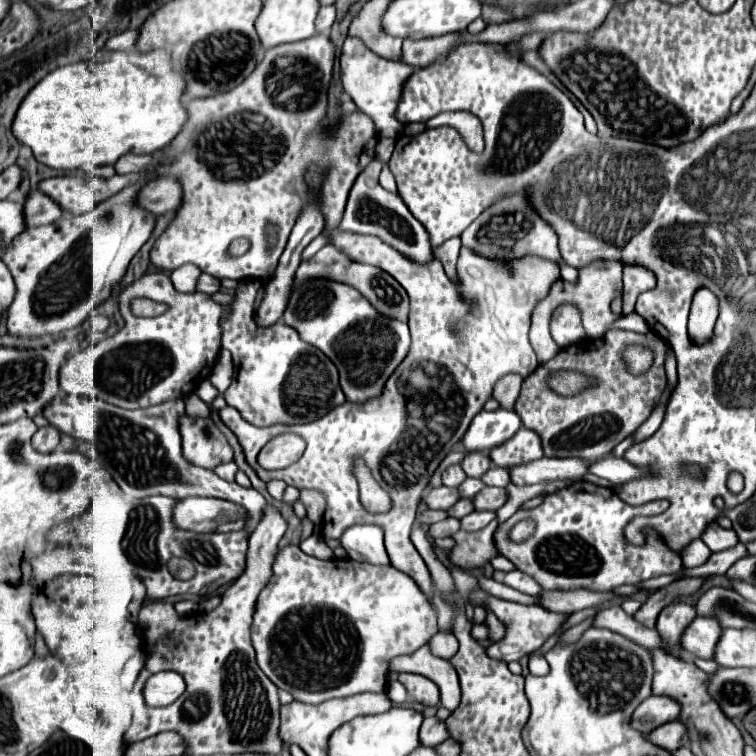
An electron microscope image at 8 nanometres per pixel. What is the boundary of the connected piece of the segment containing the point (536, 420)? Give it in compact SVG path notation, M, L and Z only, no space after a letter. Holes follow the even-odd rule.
M608 330L606 336L598 340L598 344L592 338L570 344L568 348L562 348L552 360L540 364L530 376L524 378L522 392L516 400L516 412L522 418L524 428L534 430L540 436L544 456L554 458L574 456L596 462L606 454L610 454L610 450L616 444L628 438L642 422L646 422L650 412L656 408L666 388L664 360L668 350L670 346L666 344L666 340L662 340L654 332L636 334L626 330ZM634 342L654 348L656 356L650 372L640 376L632 376L622 362L622 350ZM558 370L576 370L580 374L594 378L596 384L590 386L588 390L576 392L574 396L562 396L548 386L550 374ZM596 414L612 414L612 416L596 416Z

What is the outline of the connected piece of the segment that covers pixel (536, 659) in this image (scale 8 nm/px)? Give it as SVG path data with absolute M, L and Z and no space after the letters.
M532 656L530 662L528 662L528 670L530 670L530 674L534 674L534 676L546 676L546 672L548 672L548 662L546 662L546 658L544 658L544 656Z

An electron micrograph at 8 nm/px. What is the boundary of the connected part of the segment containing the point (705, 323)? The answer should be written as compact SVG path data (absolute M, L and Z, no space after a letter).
M700 288L694 294L688 320L688 334L694 344L710 342L716 318L718 318L718 298L710 290Z

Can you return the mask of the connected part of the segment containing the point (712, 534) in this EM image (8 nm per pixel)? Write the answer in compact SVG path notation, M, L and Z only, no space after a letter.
M716 522L710 524L710 528L706 528L706 532L702 532L700 540L702 540L712 552L720 552L720 550L731 548L738 543L738 537L732 528L720 528Z

